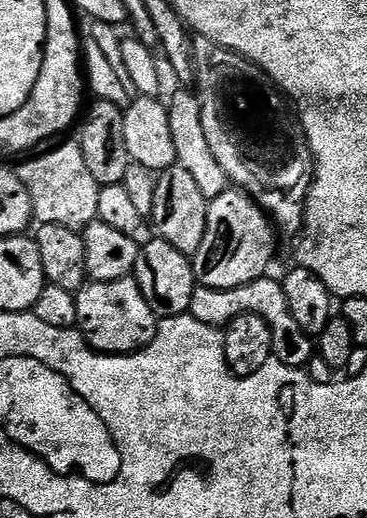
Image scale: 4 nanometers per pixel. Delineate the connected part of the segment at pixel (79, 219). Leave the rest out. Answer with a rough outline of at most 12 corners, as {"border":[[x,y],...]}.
{"border":[[80,141],[16,171],[38,223],[81,232],[98,221],[101,185]]}

